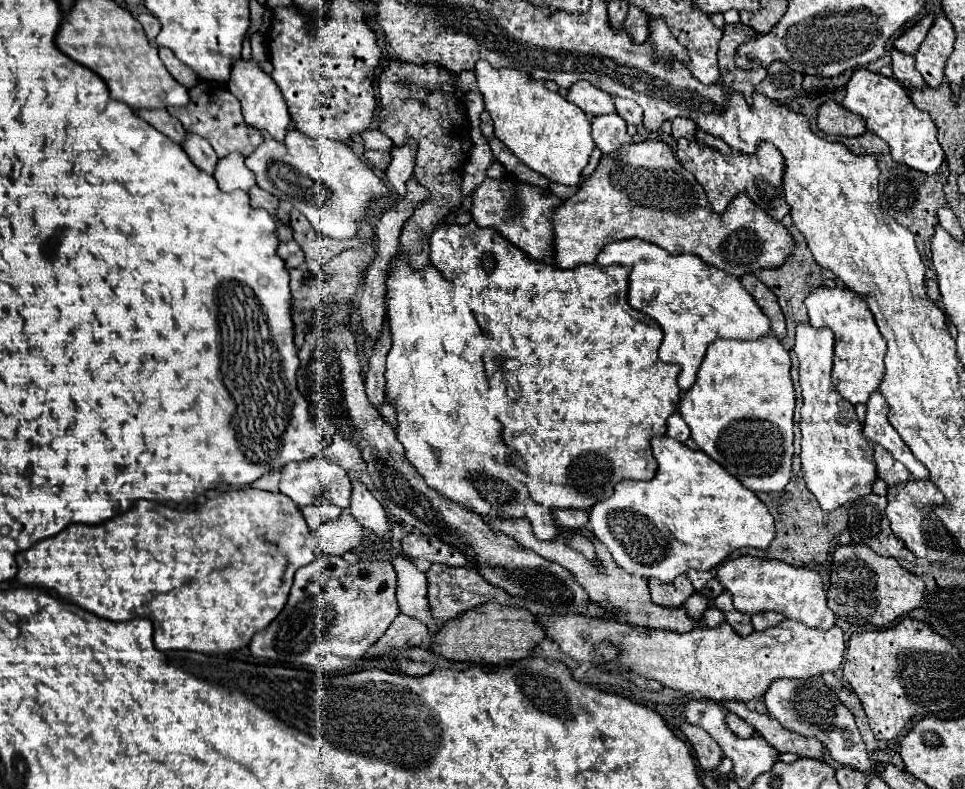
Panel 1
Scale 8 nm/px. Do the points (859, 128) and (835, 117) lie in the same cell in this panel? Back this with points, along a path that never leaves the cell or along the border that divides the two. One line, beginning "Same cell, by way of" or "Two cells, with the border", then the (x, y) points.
Same cell, by way of (843, 131)

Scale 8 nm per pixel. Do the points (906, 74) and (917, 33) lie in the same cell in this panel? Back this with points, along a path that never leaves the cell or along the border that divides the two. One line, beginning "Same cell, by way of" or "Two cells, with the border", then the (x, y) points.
Two cells, with the border (895, 48), (897, 49), (897, 51), (905, 53), (905, 55), (915, 56)

